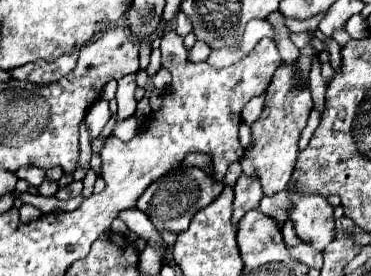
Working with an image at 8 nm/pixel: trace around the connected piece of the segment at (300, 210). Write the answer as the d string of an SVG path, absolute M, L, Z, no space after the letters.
M288 189L288 195L294 203L290 219L294 221L296 235L314 249L324 251L336 235L332 205L322 195L300 195L294 189Z

